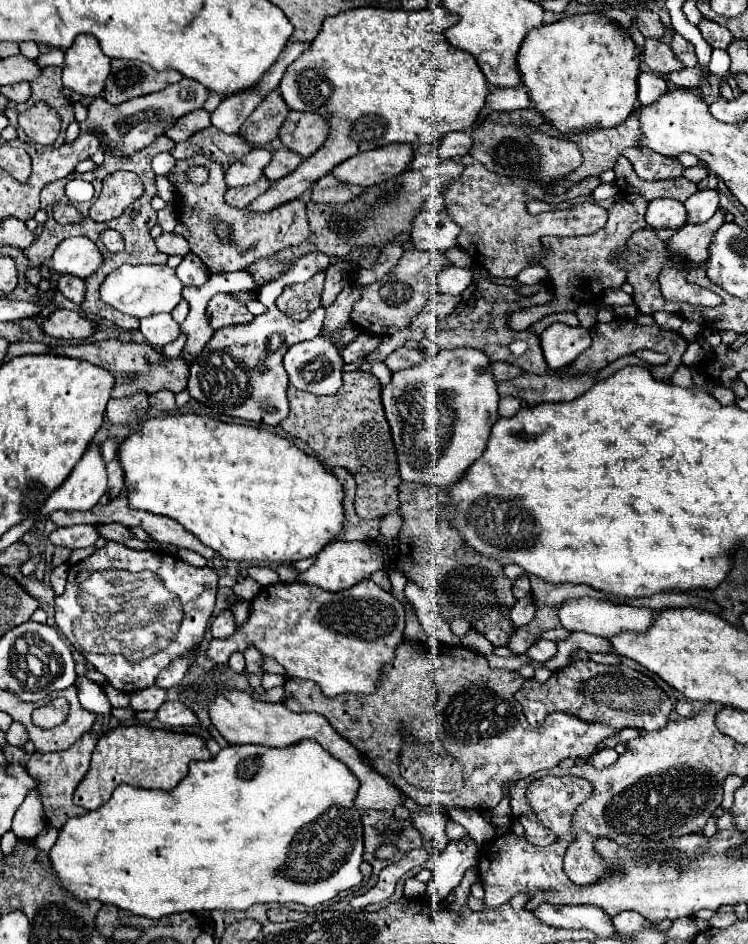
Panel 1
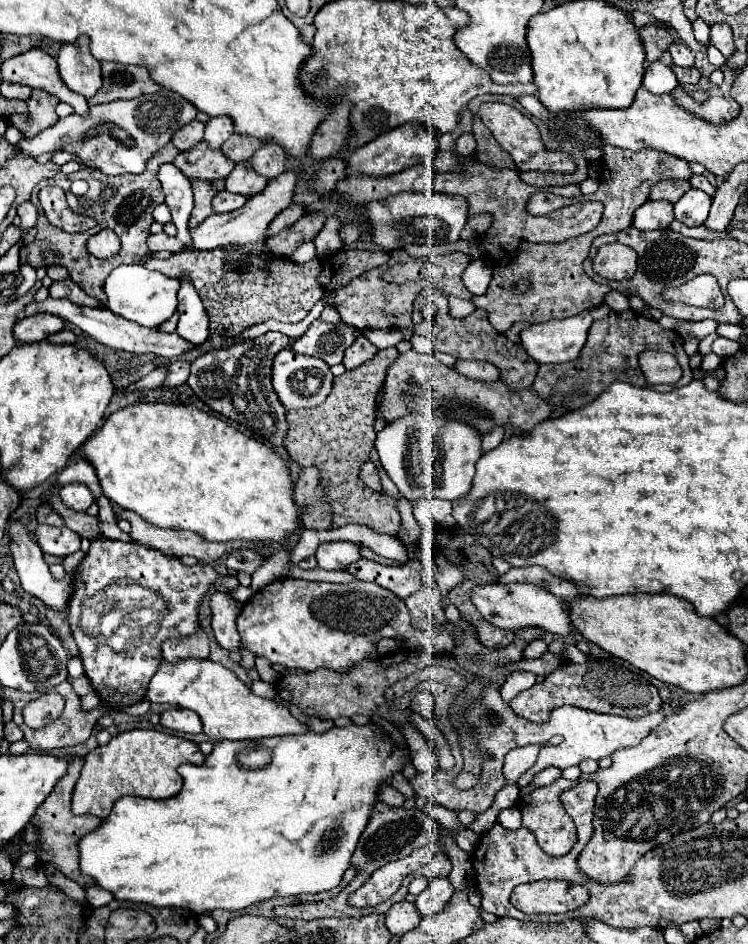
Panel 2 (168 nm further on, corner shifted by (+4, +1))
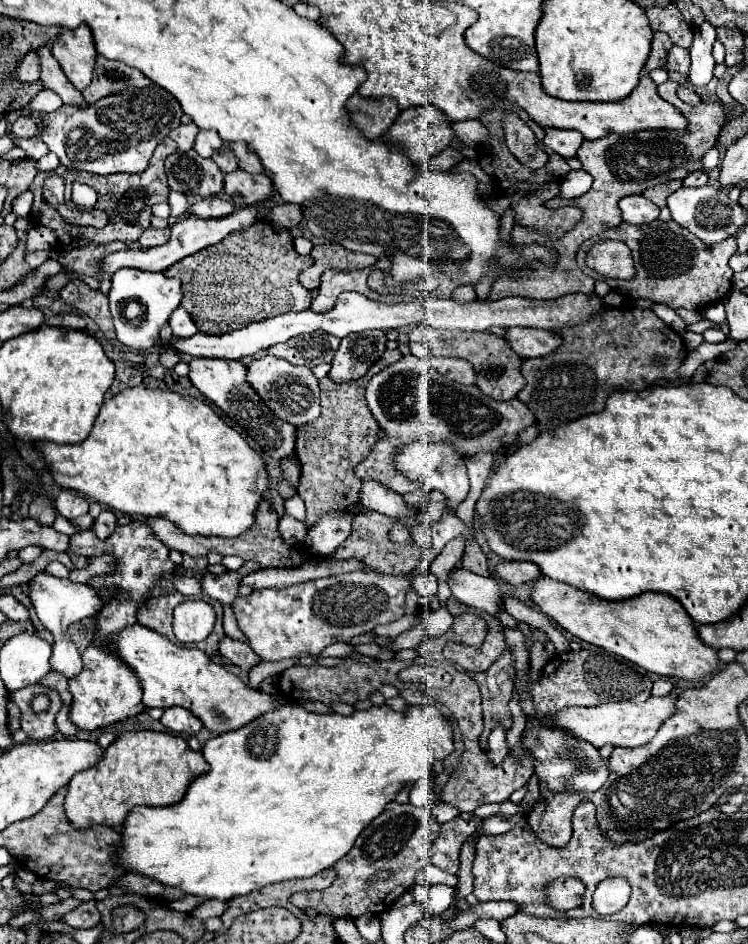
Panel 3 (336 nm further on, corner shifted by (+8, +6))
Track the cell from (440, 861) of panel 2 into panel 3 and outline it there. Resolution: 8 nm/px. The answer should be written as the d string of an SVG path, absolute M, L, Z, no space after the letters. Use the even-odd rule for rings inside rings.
M390 802L384 808L382 816L374 818L372 824L368 824L362 830L362 836L358 836L354 848L342 860L338 860L338 864L334 864L338 876L330 888L322 892L318 890L296 892L290 900L300 910L314 908L320 914L330 916L346 916L346 918L358 918L364 914L380 916L382 912L394 906L394 900L398 896L402 896L408 888L412 888L416 874L428 864L428 846L432 846L434 838L438 836L438 830L440 824L428 810L412 804ZM378 868L390 868L396 870L396 874L386 882L370 884L370 876Z

